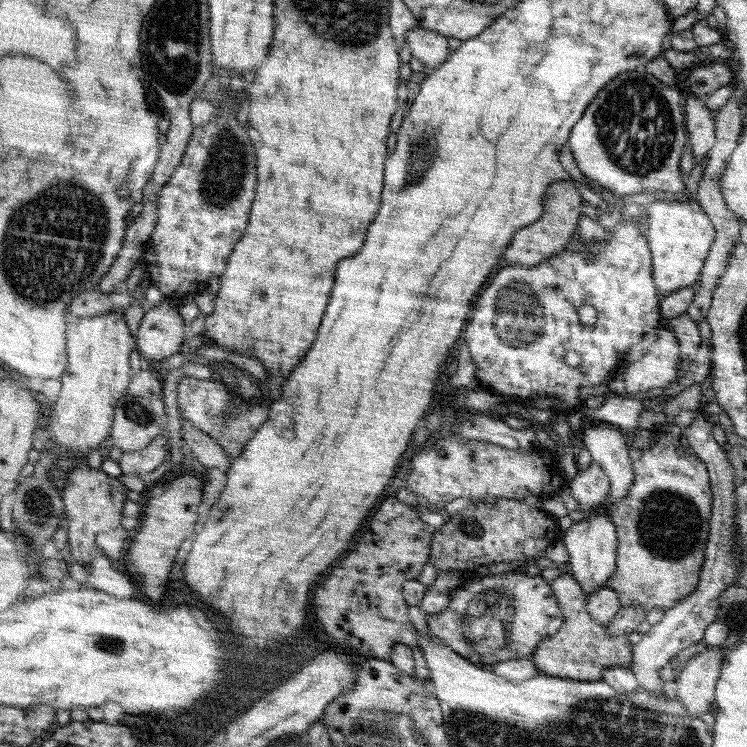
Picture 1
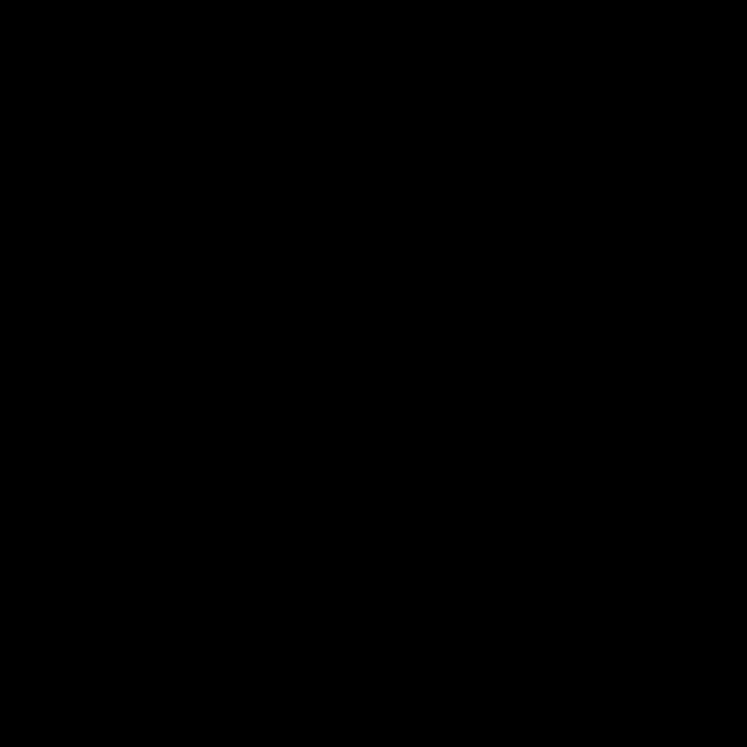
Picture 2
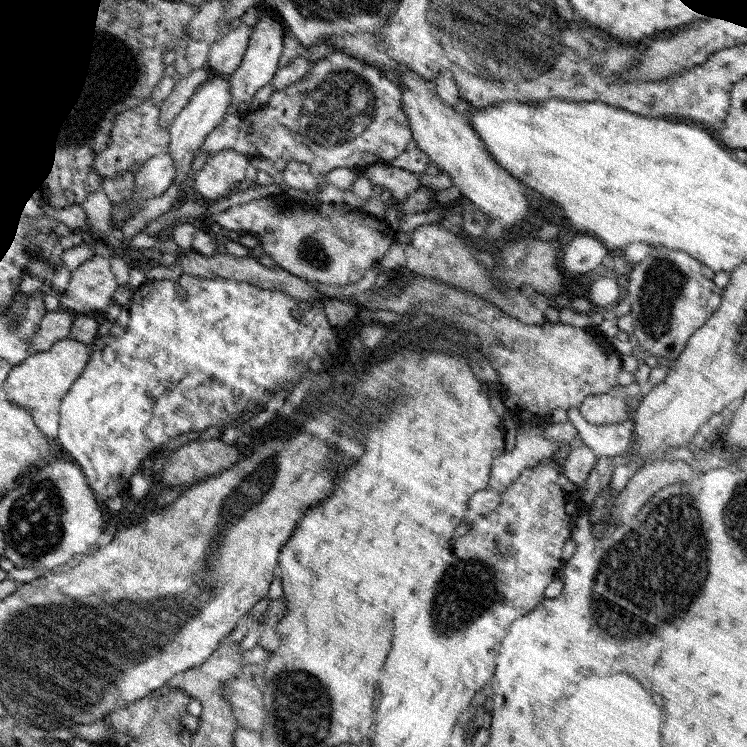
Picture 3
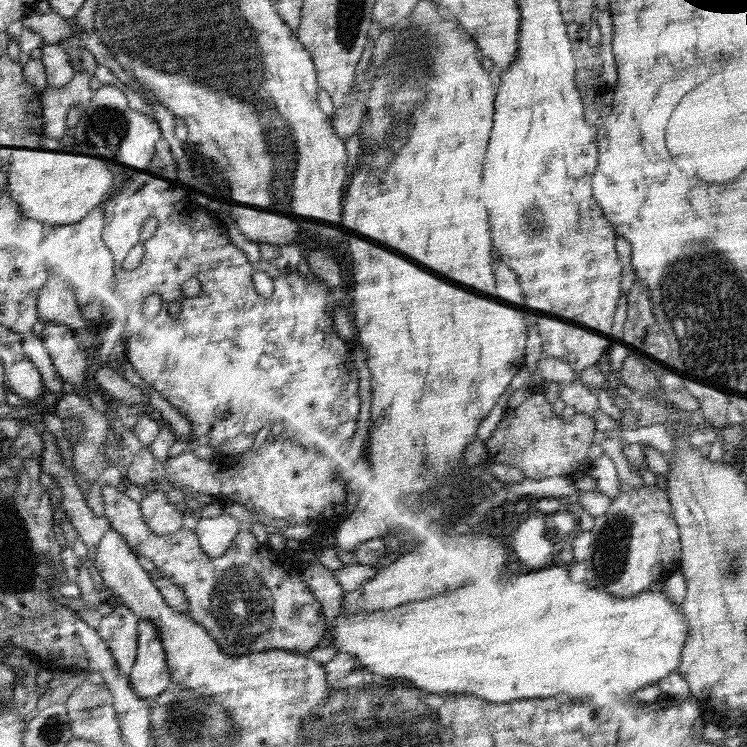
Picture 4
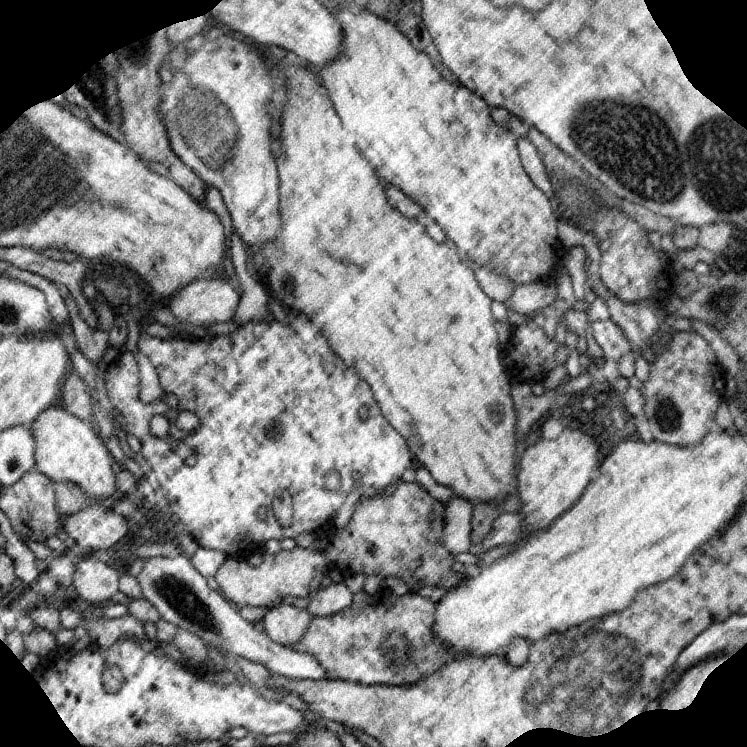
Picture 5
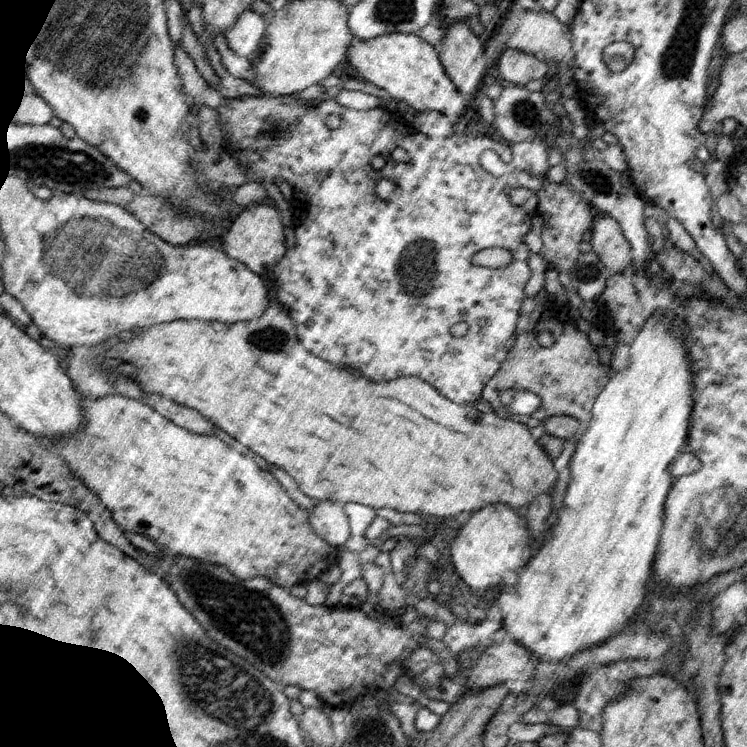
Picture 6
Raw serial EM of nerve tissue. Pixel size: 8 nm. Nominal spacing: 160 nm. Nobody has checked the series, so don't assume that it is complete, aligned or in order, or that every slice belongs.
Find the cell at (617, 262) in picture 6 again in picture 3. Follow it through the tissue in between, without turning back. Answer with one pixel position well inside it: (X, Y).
(224, 167)

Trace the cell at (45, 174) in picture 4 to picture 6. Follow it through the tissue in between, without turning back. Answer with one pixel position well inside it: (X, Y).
(309, 37)

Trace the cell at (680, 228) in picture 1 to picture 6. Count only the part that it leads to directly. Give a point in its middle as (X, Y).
(405, 65)

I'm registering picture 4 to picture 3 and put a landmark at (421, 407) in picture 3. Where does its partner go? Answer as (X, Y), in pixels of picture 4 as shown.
(437, 351)

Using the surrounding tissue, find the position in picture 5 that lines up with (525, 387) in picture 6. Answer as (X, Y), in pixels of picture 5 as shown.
(415, 520)

